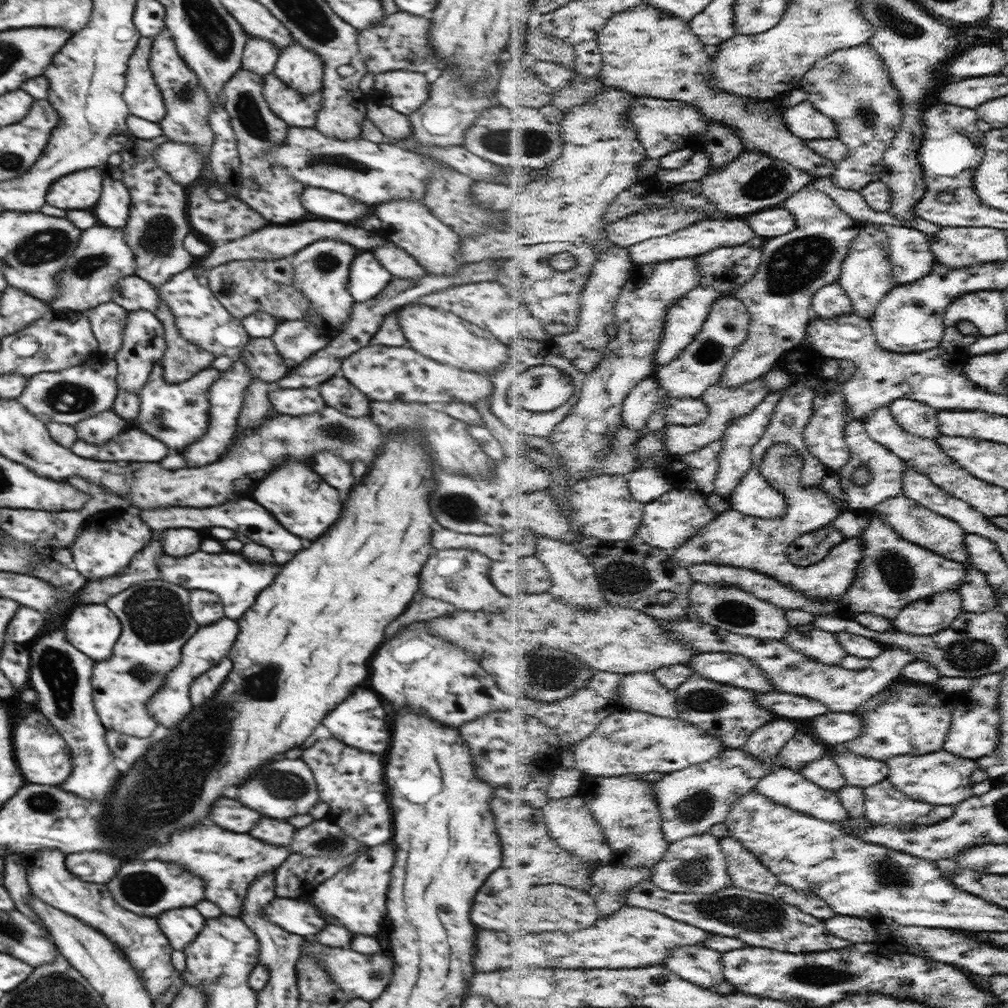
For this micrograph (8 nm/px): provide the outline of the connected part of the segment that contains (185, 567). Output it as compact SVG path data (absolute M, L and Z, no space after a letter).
M196 551L185 557L173 557L162 553L157 562L160 579L171 582L181 590L208 590L216 594L223 603L225 616L237 621L254 604L258 592L262 592L266 586L272 584L274 576L280 572L280 566L260 564L254 560L246 560L239 552L223 551L218 554L210 554L206 551Z

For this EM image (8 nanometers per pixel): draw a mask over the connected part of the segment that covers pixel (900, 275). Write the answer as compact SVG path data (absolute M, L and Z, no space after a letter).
M868 222L868 225L876 225L879 229L888 231L892 238L892 258L894 271L897 275L898 284L904 285L910 282L918 282L932 274L937 265L936 253L932 252L932 240L926 232L917 230L913 226L906 225L882 225Z

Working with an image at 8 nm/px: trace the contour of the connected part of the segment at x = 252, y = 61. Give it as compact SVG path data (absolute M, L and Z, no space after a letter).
M250 36L243 51L241 68L254 71L264 78L273 72L279 54L280 49L274 47L272 41Z

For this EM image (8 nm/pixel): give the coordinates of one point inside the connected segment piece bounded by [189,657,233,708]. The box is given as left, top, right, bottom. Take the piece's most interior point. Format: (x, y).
(206, 685)

